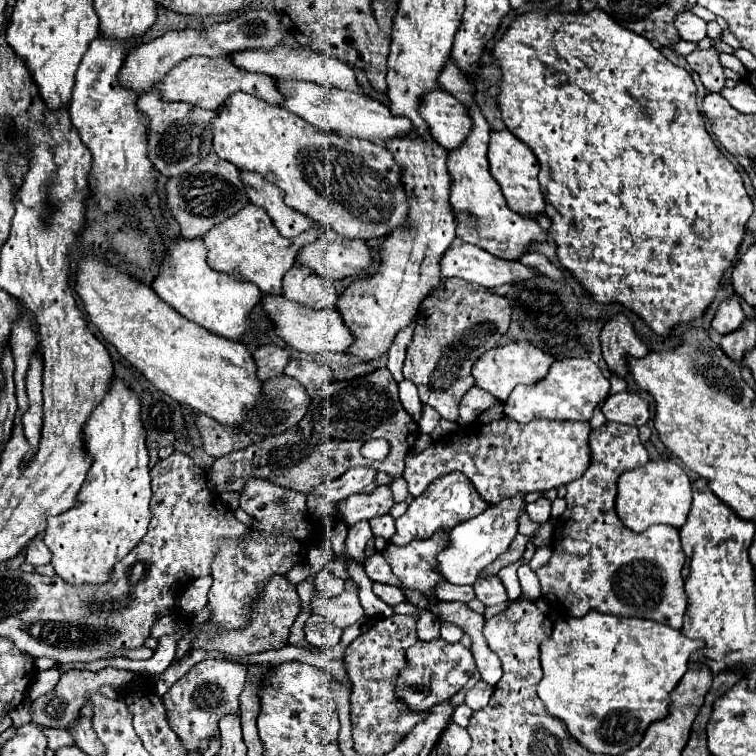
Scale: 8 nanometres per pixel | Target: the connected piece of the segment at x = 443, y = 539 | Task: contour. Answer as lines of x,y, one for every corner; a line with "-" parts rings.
438,531
430,539
410,541
410,545
404,545
404,547
388,545
382,551
384,559
392,567
396,579
400,581
402,591
420,591
430,603
438,603
438,599
436,599
436,585
438,583
446,583
446,579
436,571
438,569
438,555
448,547
448,541
450,541
450,533
440,533

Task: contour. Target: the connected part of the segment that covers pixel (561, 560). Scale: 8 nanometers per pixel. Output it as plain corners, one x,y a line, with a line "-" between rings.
606,425
602,429
592,429
590,435
590,467
586,473
568,483
566,489
566,511
560,515
558,527
552,535
552,557
550,561
536,571
542,587
542,597
568,617
582,617
588,611
596,609
600,613
610,613
618,617
640,617
654,619
658,623
672,625
674,629
682,629
686,595
682,583
682,567
686,563
686,555
682,553
678,529
672,525
652,525
642,533
630,531
622,525
616,509
617,480
624,471
634,467
642,467
648,463
646,447
638,439
638,429
628,425

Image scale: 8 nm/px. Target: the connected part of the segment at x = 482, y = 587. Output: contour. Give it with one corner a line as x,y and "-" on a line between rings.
496,575
486,577
486,579
478,579
474,583
474,591
476,591
476,599
480,599
484,605
502,605
502,603
508,603
506,589
504,589
502,581

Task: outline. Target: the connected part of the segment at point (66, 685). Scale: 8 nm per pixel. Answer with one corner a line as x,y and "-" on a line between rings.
104,667
100,671
88,671
88,669
70,669
66,673
60,675
60,681
56,683
56,687
44,695
40,695
34,703
32,703
32,721
40,727
58,727
58,729
66,729
72,721
78,719
80,709
88,703
88,697
92,693
98,693
102,685
112,685
112,687
124,687
132,681
132,673
124,671
124,669
116,669
116,667

